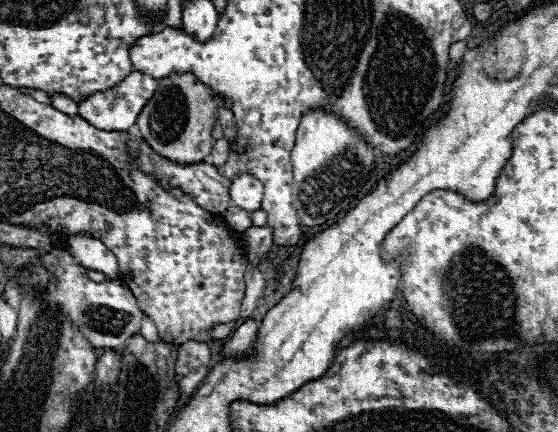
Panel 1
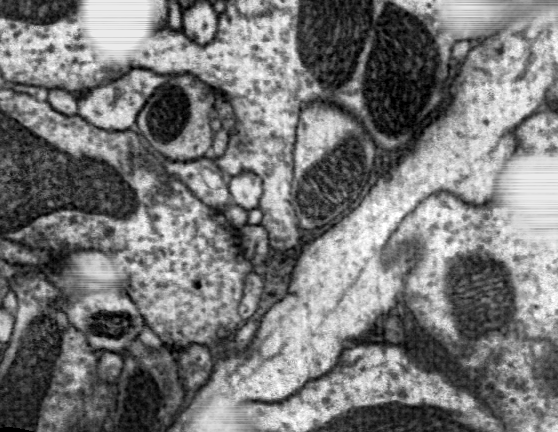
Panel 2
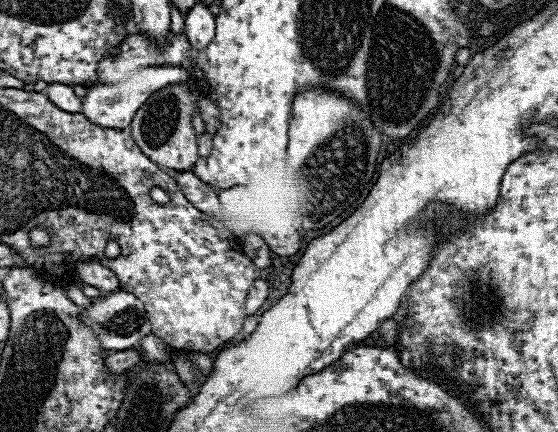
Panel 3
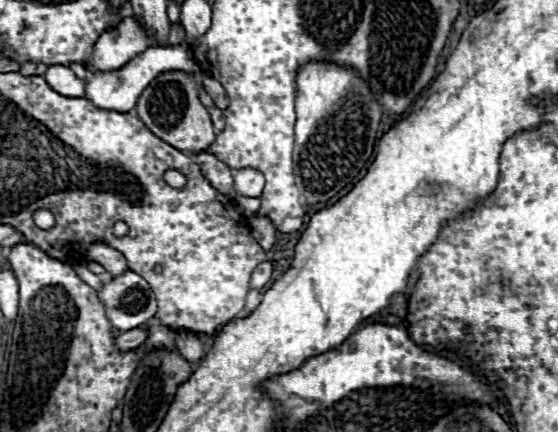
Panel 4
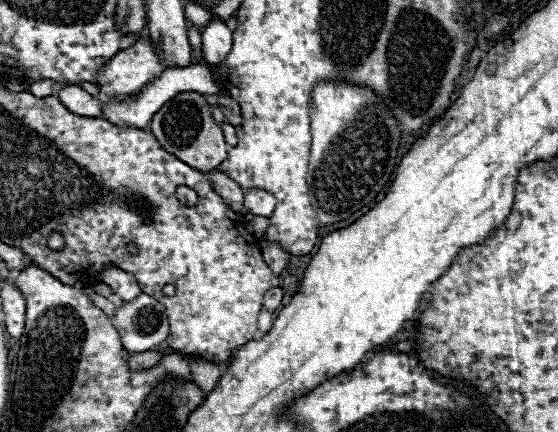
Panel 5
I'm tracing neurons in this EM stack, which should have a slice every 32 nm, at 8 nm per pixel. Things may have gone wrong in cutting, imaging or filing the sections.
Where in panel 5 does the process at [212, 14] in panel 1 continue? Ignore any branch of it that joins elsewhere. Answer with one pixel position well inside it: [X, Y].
[218, 38]

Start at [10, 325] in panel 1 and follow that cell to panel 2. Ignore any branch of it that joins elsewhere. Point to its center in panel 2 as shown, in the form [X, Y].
[3, 324]

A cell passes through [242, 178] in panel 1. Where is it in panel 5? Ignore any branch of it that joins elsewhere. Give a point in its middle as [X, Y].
[259, 202]

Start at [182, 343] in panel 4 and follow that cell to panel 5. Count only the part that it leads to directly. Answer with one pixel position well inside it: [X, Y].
[206, 374]

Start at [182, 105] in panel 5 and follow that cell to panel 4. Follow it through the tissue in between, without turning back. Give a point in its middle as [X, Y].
[172, 109]

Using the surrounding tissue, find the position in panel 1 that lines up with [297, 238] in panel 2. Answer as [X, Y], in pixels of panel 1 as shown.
[300, 234]

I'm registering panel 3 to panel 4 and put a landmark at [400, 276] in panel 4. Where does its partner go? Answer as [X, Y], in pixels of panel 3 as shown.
[392, 304]

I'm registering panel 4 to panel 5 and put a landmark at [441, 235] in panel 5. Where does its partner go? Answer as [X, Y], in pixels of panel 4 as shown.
[427, 211]

